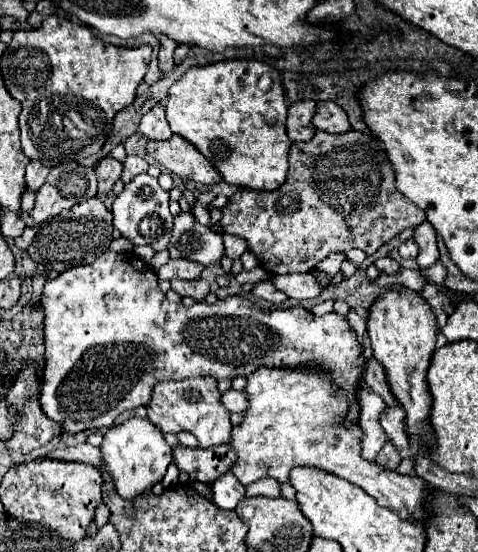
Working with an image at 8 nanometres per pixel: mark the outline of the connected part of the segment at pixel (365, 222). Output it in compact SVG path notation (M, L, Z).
M317 130L311 142L297 142L297 144L291 146L291 150L289 150L289 172L287 172L285 182L277 190L273 190L273 192L265 192L265 190L241 190L241 192L237 192L235 196L231 196L231 204L223 208L221 224L223 224L227 234L237 234L237 236L241 236L241 238L245 238L249 242L249 250L257 256L259 264L267 272L271 272L271 274L291 274L291 272L311 272L331 252L347 252L351 248L361 248L367 254L373 254L381 244L385 244L387 240L395 238L405 228L419 226L425 220L427 220L425 212L421 208L417 208L407 196L403 196L395 188L395 170L391 168L391 162L387 158L385 148L373 136L369 136L365 132L357 132L357 130L349 130L349 132L343 132L343 134L327 134L327 132Z

